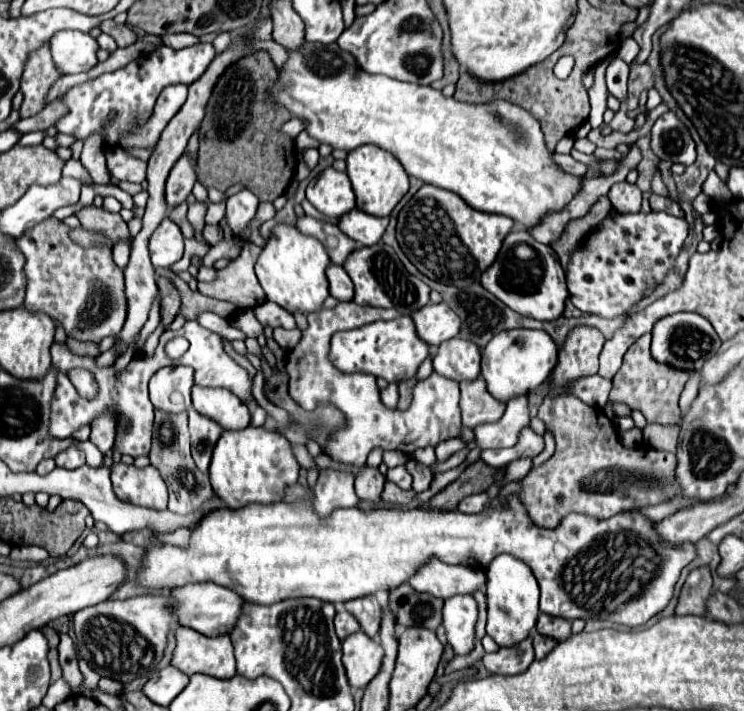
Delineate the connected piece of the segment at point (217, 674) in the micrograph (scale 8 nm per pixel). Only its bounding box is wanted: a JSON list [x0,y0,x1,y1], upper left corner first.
[171,628,235,678]

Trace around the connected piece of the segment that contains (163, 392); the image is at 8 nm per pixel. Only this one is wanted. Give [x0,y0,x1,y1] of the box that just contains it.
[149,366,193,412]

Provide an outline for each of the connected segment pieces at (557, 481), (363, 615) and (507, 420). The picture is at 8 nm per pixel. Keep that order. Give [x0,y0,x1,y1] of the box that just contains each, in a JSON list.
[[519,396,681,528],[345,596,381,638],[475,394,529,450]]

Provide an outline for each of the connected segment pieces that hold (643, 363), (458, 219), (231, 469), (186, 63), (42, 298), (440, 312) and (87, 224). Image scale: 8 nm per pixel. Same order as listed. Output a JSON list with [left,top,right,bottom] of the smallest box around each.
[[609,334,689,424],[397,184,511,286],[209,426,299,508],[55,42,215,146],[17,218,127,344],[413,302,461,346],[77,206,129,244]]

